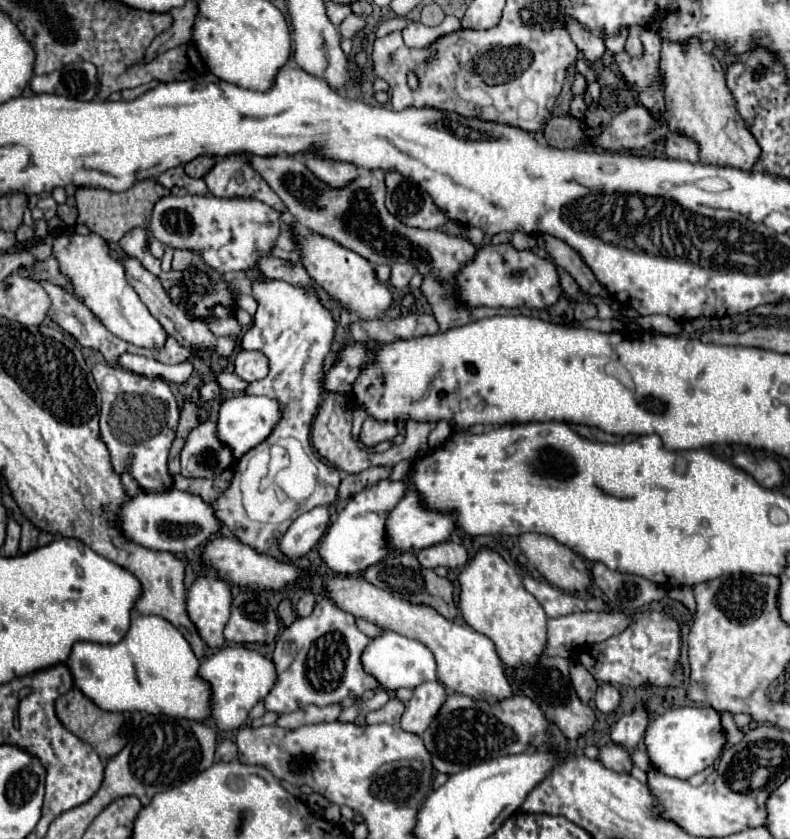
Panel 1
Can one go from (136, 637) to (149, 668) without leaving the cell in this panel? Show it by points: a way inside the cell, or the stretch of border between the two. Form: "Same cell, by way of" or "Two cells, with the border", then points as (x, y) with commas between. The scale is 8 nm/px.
Same cell, by way of (143, 637)

